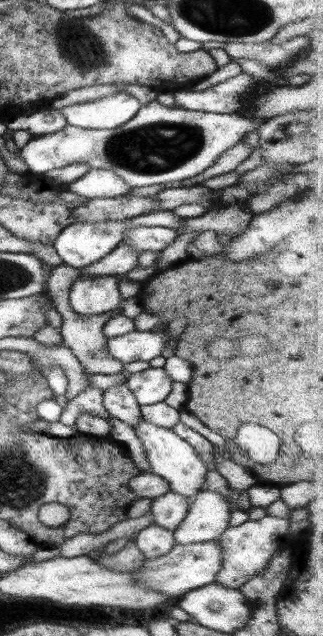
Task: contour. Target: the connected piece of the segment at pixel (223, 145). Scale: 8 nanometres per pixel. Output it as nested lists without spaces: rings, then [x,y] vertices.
[[[155,100],[141,105],[131,121],[115,129],[81,129],[67,125],[57,133],[31,137],[27,145],[20,150],[19,156],[33,175],[41,175],[75,163],[87,163],[90,168],[110,169],[113,173],[119,174],[121,179],[132,188],[147,187],[147,185],[165,184],[171,181],[184,181],[199,175],[207,168],[211,168],[222,153],[228,152],[231,147],[239,143],[245,137],[245,133],[257,130],[260,124],[260,121],[253,121],[239,114],[198,112],[166,107]]]

